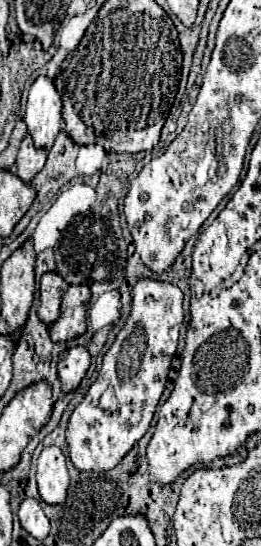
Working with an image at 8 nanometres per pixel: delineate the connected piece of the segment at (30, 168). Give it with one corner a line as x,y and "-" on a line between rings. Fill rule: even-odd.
26,135
26,137
22,139
22,143
20,143
20,151
18,151
18,159
16,159
16,167
18,167
16,175
18,175
22,181
30,183
30,179
44,167
46,155
48,155
48,151
34,147
32,137

